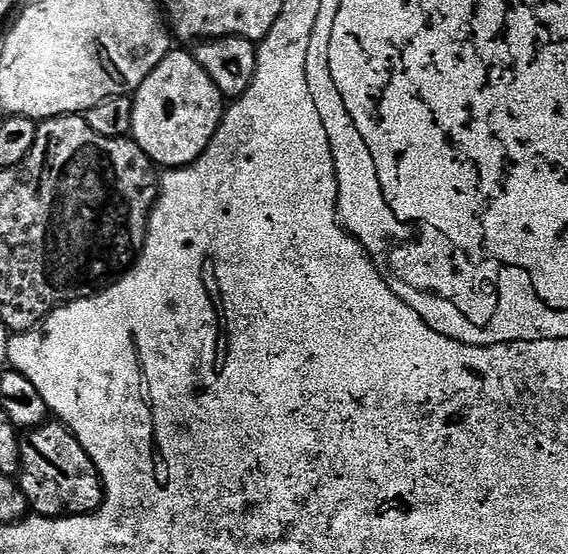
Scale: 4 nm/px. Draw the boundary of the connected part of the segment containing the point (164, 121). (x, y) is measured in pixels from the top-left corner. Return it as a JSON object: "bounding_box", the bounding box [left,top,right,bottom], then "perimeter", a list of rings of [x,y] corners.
{"bounding_box":[132,48,224,168],"perimeter":[[[182,48],[171,49],[170,53],[164,56],[164,60],[160,60],[160,64],[156,64],[156,68],[148,76],[148,80],[144,80],[144,84],[140,84],[140,88],[133,95],[134,111],[132,112],[132,137],[135,144],[150,157],[150,159],[162,168],[177,168],[180,166],[188,166],[195,162],[204,152],[204,148],[208,148],[208,144],[212,140],[212,136],[218,130],[218,125],[222,122],[224,113],[224,99],[221,92],[216,88],[216,84],[212,84],[212,76],[208,76],[208,72],[204,72],[204,68],[200,68],[200,64],[194,59],[193,53],[178,50]]]}

